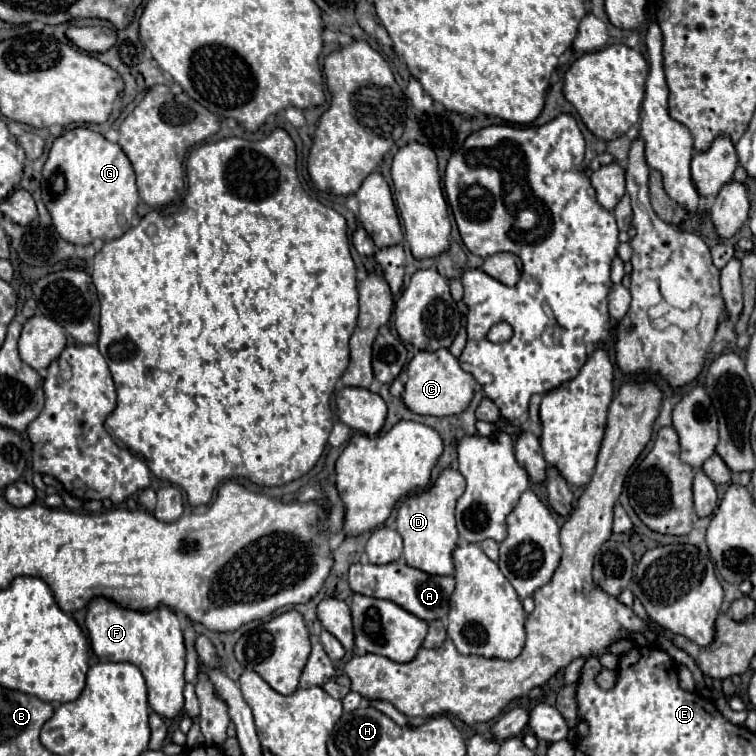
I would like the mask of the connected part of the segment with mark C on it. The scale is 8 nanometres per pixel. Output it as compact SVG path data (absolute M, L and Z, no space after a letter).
M450 350L438 352L418 352L408 364L408 382L404 384L402 400L416 414L432 414L432 416L450 416L460 414L468 408L474 396L474 376L464 372L458 360L450 354Z

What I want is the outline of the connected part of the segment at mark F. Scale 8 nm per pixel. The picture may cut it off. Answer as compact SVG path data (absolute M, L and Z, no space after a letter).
M94 598L88 606L86 628L92 650L98 658L110 662L130 662L140 668L148 686L148 704L162 718L174 718L184 706L184 638L178 616L168 608L152 612L134 612L120 608L112 600Z

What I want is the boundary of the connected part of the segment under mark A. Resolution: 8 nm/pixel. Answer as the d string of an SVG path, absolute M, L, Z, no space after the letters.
M392 562L386 566L376 566L376 564L352 564L350 566L350 576L348 576L350 588L358 594L374 596L374 598L386 598L390 602L398 602L406 612L422 618L424 622L434 622L442 620L448 616L450 610L450 596L454 592L454 576L432 576L422 570L410 568L404 562Z

